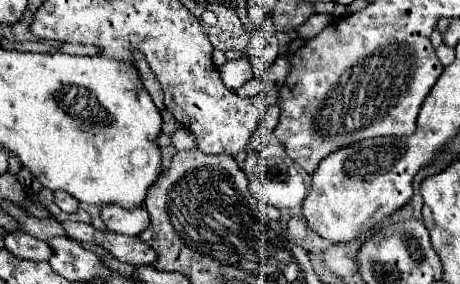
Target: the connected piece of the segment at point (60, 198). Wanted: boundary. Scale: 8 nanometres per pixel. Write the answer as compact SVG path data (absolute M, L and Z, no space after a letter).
M56 191L56 193L54 193L54 203L56 203L64 213L74 213L74 211L80 207L80 203L78 203L74 197L70 197L68 193L64 193L64 191Z

